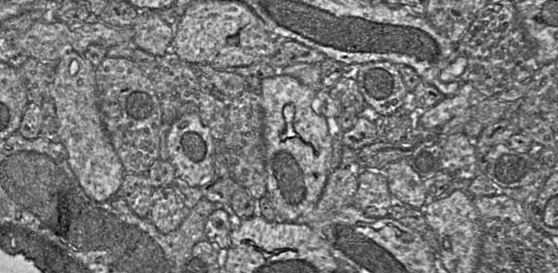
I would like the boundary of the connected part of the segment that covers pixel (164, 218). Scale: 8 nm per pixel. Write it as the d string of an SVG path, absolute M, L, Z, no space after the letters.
M174 186L153 189L150 219L162 233L174 232L183 222L187 209Z

